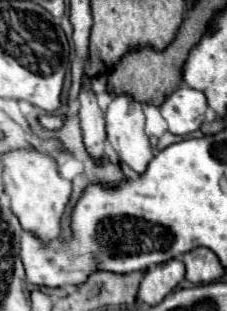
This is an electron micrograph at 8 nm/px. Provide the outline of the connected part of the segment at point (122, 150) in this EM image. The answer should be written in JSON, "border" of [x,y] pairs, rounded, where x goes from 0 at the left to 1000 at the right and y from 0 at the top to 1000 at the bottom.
{"border":[[[564,305],[502,312],[467,350],[467,428],[529,524],[626,563],[678,505],[634,428],[626,338]]]}

